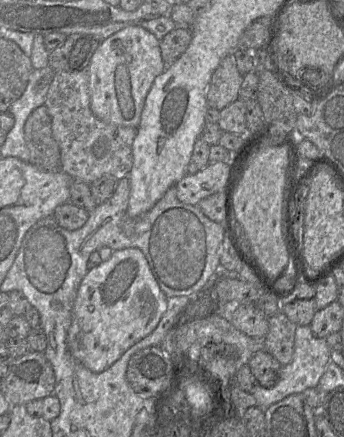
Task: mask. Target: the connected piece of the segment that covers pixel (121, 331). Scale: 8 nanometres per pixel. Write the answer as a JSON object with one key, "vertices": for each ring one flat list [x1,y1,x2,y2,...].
{"vertices":[[138,248,116,250,108,260,89,270,79,286,67,336,68,350,87,369,101,373,132,345,152,333,166,309,167,297,160,289,143,252]]}

